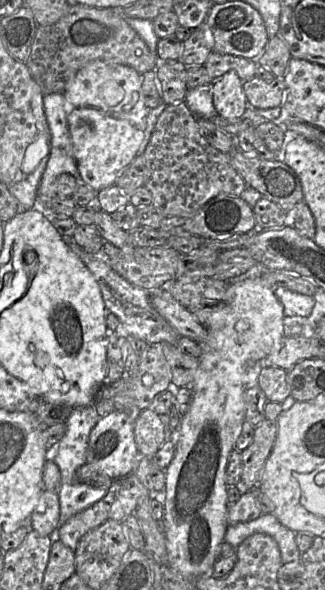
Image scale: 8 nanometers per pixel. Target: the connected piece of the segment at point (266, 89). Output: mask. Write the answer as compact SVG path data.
M255 76L244 82L243 91L248 102L255 108L281 107L285 96L285 83L280 77L276 77L273 81L264 81Z

